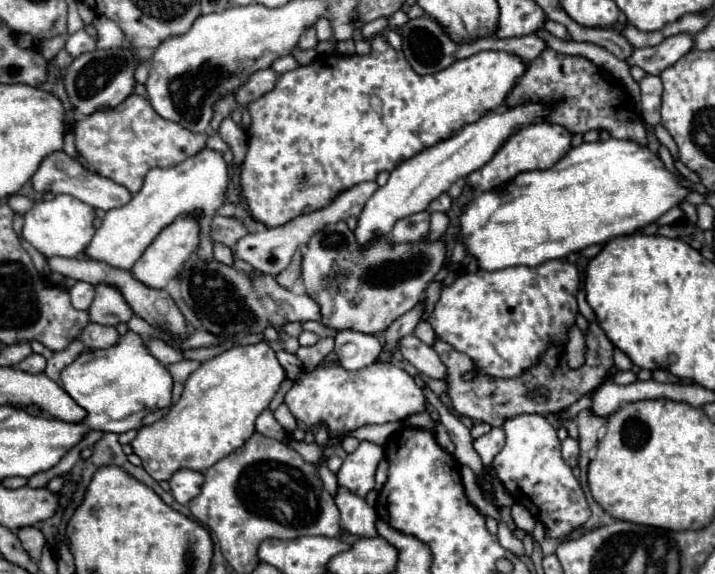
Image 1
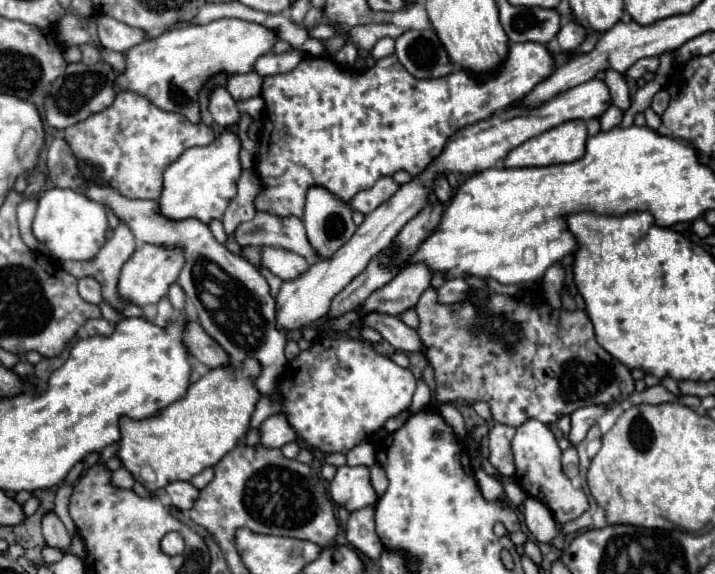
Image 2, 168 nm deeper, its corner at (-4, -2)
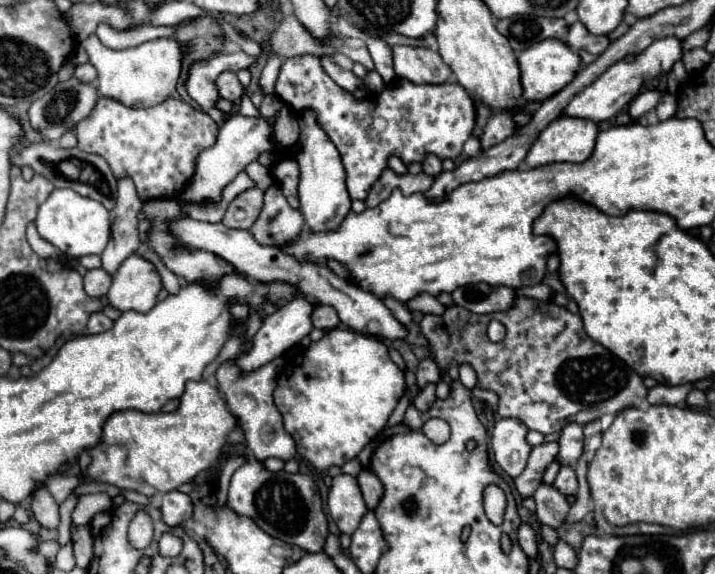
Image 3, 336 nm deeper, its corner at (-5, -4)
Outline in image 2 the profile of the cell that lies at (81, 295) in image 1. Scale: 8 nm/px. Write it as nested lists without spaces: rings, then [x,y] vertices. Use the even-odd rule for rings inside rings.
[[[85,277],[85,279],[79,281],[79,295],[87,303],[93,303],[93,305],[99,305],[101,303],[101,287],[91,277]]]

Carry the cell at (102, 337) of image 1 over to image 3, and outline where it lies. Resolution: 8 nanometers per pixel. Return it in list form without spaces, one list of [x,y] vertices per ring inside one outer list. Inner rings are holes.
[[[92,313],[90,315],[90,321],[88,321],[88,333],[102,333],[102,331],[108,331],[110,327],[114,325],[112,319],[108,319],[104,313]]]

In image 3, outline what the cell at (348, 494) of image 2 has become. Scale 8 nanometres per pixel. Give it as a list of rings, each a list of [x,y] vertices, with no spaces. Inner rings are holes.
[[[350,475],[334,477],[328,495],[328,511],[342,535],[352,535],[358,529],[360,519],[366,513],[366,505],[354,477]]]

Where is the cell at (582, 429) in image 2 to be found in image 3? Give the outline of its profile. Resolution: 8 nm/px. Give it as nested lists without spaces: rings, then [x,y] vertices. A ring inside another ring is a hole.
[[[568,423],[558,439],[558,445],[560,445],[560,451],[556,455],[558,463],[560,465],[576,465],[576,461],[580,459],[582,455],[582,441],[584,441],[584,435],[582,435],[582,425],[578,423]]]

